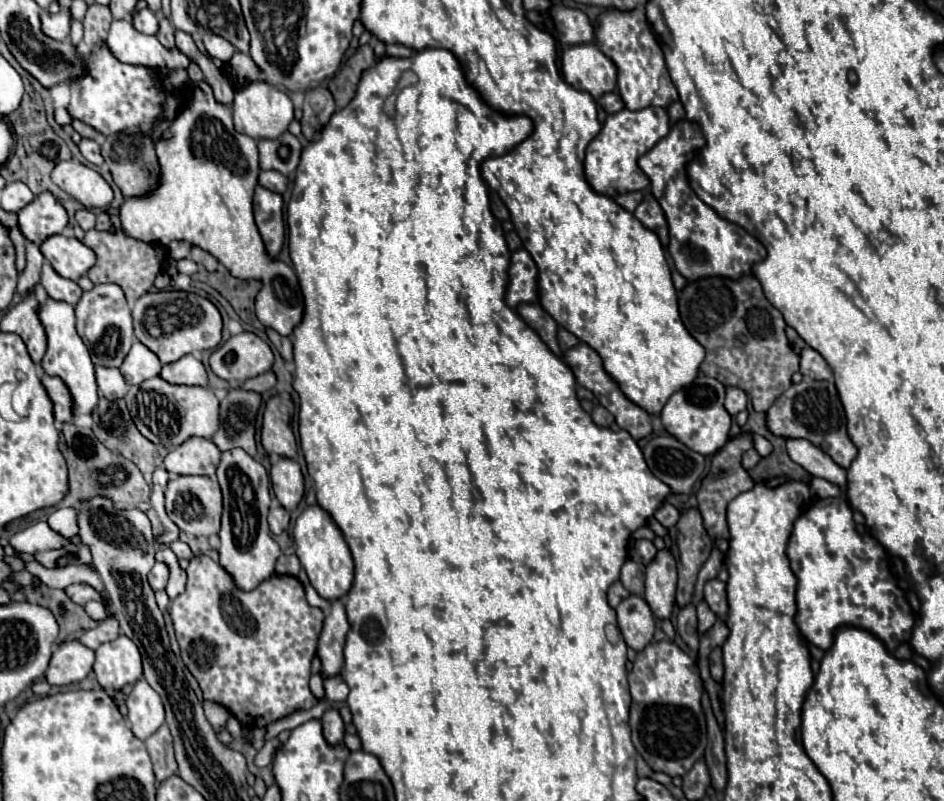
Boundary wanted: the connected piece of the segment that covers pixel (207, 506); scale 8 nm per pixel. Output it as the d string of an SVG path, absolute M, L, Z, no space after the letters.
M176 476L168 482L166 488L166 512L170 520L186 534L192 536L210 536L220 530L222 514L222 494L218 482L208 476Z

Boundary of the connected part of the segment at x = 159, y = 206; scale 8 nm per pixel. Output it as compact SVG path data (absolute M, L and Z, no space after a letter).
M192 82L190 94L192 96L188 100L188 110L178 114L178 118L170 124L170 130L166 130L166 134L162 134L162 138L156 144L156 154L162 168L160 186L146 196L126 198L120 208L120 220L124 232L152 246L166 246L172 240L190 242L192 246L200 246L202 250L216 256L218 262L222 262L232 272L232 276L260 280L262 290L256 296L258 320L266 328L276 330L280 336L290 336L292 330L302 322L304 298L298 286L296 272L288 264L274 260L266 254L264 242L254 224L252 194L254 194L254 186L258 184L258 172L260 172L256 140L246 134L238 134L234 130L230 106L216 102L212 88L206 82Z

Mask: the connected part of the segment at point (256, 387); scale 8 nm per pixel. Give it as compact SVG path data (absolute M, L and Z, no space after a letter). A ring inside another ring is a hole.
M270 370L270 372L266 372L266 374L260 374L260 376L256 376L256 378L246 380L246 382L242 384L242 388L254 390L254 392L268 392L270 388L274 388L274 384L276 384L276 374Z

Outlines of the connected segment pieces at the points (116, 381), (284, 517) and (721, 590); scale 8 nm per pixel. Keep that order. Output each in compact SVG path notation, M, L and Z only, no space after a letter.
M96 366L96 382L98 382L98 392L104 398L110 398L110 402L124 398L124 394L128 392L128 384L124 382L118 368Z
M272 504L270 508L270 514L268 514L268 524L270 524L270 532L272 534L280 534L288 528L288 522L290 522L290 514L286 508L282 508L280 504Z
M710 580L704 584L704 600L708 602L710 610L718 618L726 618L728 602L726 602L726 584L720 580Z

